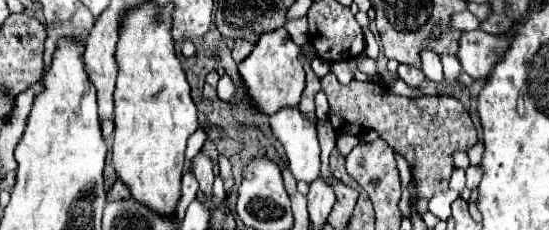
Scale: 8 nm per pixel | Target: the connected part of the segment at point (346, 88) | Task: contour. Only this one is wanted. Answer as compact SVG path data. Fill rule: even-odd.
M328 73L326 77L322 77L320 83L322 83L322 91L326 93L328 103L330 103L330 123L338 133L358 135L364 129L374 129L374 131L378 131L378 135L384 141L388 141L394 149L398 149L410 165L414 165L416 189L420 195L420 199L416 203L418 211L428 211L430 199L442 189L442 185L440 185L440 161L454 161L452 155L456 151L466 153L478 141L478 133L474 129L474 123L472 123L466 107L456 97L448 97L448 95L428 97L428 95L424 95L422 99L408 99L402 95L394 95L384 83L360 83L354 79L348 85L340 85L334 73Z

